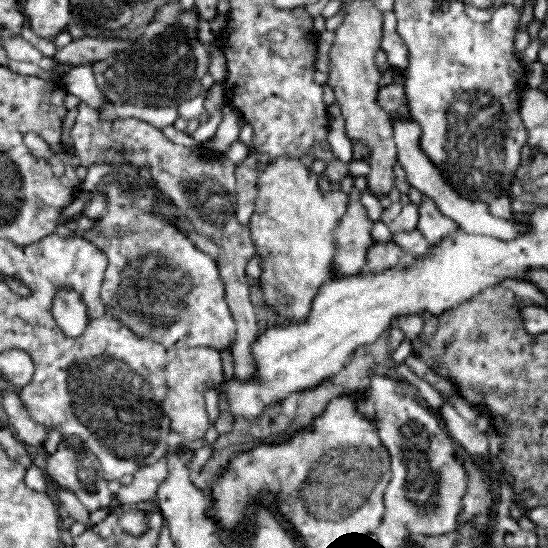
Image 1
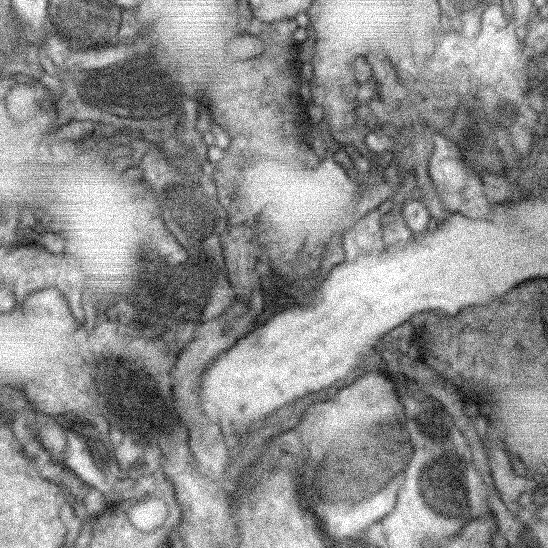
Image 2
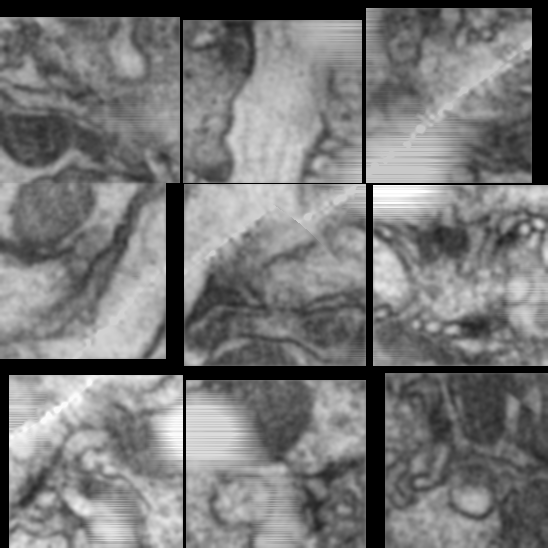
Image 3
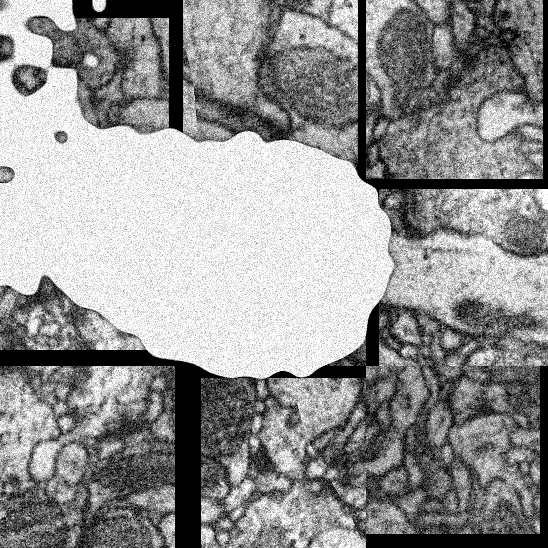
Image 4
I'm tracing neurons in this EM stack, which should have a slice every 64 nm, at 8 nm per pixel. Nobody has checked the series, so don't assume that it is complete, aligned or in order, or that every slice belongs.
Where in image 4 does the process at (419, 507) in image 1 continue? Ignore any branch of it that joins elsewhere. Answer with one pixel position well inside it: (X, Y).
(395, 35)

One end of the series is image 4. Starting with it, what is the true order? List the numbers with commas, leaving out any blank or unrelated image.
4, 3, 2, 1

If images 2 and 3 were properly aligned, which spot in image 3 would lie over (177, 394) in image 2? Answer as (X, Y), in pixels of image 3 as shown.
(144, 404)

